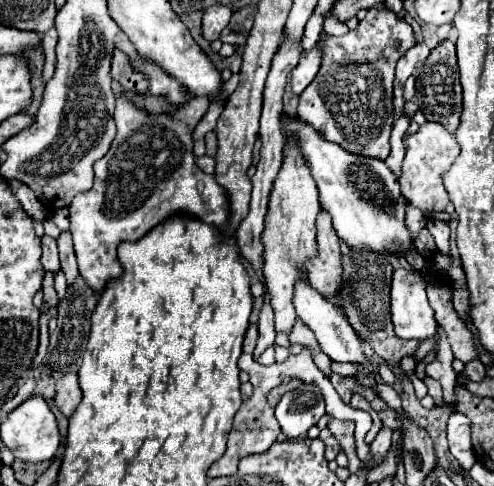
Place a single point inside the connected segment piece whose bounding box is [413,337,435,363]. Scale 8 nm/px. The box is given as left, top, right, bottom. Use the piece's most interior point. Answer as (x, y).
(425, 347)

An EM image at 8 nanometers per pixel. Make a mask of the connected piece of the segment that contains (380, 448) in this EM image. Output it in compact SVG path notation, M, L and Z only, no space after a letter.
M383 427L383 429L379 431L379 435L375 437L375 441L371 443L371 451L373 451L373 455L375 455L375 461L383 461L383 459L385 459L387 451L389 451L389 447L391 447L391 435L393 435L393 431L391 431L389 427Z

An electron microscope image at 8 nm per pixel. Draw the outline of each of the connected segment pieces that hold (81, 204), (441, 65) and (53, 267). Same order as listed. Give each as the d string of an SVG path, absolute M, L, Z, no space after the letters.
M123 95L117 97L117 103L115 103L115 115L113 115L115 125L117 125L117 135L115 135L115 139L113 139L113 143L111 143L111 149L107 151L107 155L105 155L103 159L99 159L99 161L95 163L95 183L93 183L93 189L87 191L87 193L77 193L77 195L73 197L73 201L71 201L71 205L69 205L73 249L75 249L75 255L77 255L79 273L81 273L81 277L85 279L85 285L91 287L95 293L101 293L113 279L117 279L117 277L123 275L123 271L121 271L123 267L121 267L121 263L119 263L119 259L117 259L117 247L119 247L119 243L123 243L123 241L139 241L139 239L141 239L143 235L147 235L153 227L157 227L159 223L163 223L167 217L175 217L175 215L197 217L197 219L201 219L203 223L213 225L213 227L223 227L225 221L229 219L229 205L225 205L225 191L217 185L217 181L215 181L213 175L207 175L207 173L203 173L203 171L197 167L195 157L193 157L193 137L191 137L191 135L193 135L195 125L199 123L199 119L207 113L209 103L211 103L209 97L203 97L203 95L201 95L201 97L195 97L193 101L189 101L189 105L185 105L185 109L179 109L177 113L175 113L175 111L173 111L173 113L165 111L165 113L151 115L149 111L137 107L129 97L123 97Z
M445 39L435 49L431 49L429 57L423 63L423 69L417 73L415 79L415 101L427 121L441 123L449 133L457 131L461 115L461 83L459 83L459 67L455 57L455 41Z
M47 235L41 239L41 243L43 243L43 257L41 257L43 269L55 275L61 269L59 255L57 255L57 243L51 237L47 237Z

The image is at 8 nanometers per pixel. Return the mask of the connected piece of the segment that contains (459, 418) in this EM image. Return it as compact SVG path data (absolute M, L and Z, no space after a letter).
M451 413L447 421L447 441L451 455L465 467L471 469L475 463L475 451L471 445L471 433L469 433L469 419L463 413Z

